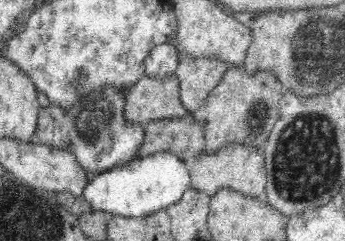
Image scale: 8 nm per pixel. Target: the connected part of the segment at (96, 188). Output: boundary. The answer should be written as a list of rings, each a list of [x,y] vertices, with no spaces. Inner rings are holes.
[[[166,150],[139,155],[93,174],[85,183],[82,194],[92,208],[138,218],[177,202],[190,184],[191,175],[184,159]]]

